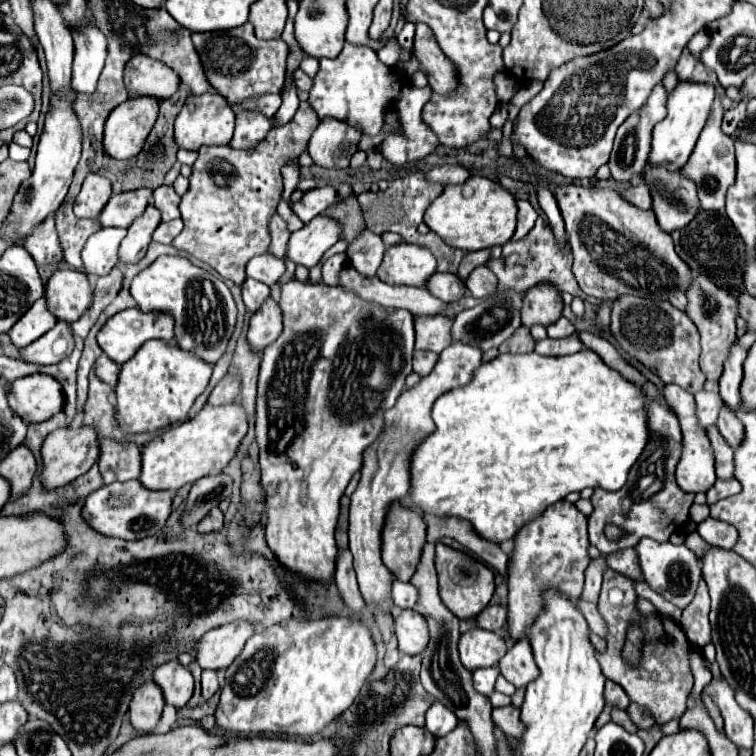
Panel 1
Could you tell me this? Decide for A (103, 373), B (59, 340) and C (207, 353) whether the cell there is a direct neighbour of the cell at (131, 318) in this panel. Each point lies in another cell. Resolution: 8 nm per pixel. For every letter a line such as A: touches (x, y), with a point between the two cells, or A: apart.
A: touches (112, 359)
B: apart
C: touches (162, 311)

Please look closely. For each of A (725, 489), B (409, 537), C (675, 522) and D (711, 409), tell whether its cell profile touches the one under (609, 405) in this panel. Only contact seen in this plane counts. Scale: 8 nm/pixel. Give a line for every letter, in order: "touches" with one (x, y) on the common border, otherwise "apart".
A: apart
B: touches (410, 508)
C: touches (638, 455)
D: apart

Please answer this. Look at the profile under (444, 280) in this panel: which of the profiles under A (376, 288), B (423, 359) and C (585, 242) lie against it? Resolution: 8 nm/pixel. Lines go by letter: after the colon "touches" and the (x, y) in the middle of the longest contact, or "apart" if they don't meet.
A: touches (435, 296)
B: apart
C: apart

